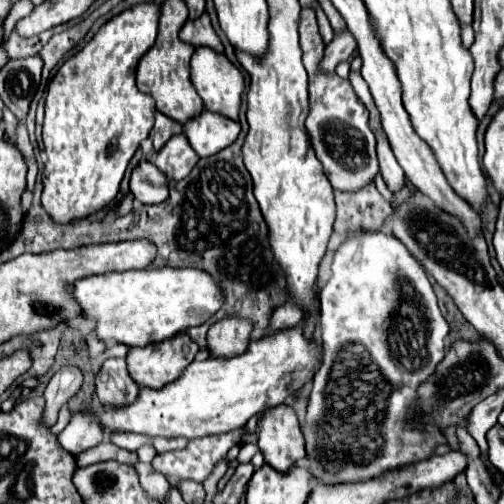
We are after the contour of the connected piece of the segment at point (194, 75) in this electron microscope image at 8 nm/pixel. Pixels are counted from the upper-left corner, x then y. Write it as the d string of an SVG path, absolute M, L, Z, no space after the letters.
M197 48L193 58L191 58L191 82L197 90L197 94L203 98L205 110L209 112L217 112L223 114L231 120L239 118L239 110L241 110L241 94L245 90L245 80L243 74L239 72L239 68L235 68L225 54L217 54L211 48Z

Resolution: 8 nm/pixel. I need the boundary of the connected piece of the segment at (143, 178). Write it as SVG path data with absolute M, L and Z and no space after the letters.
M141 160L131 174L131 192L143 204L161 204L169 196L165 174L147 160Z

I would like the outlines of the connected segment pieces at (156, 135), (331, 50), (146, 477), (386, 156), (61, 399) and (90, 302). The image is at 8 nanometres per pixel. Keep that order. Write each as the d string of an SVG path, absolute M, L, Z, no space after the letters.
M157 112L157 114L155 114L155 126L153 126L151 136L149 136L149 138L153 140L155 152L161 150L161 146L163 146L171 136L175 136L175 134L179 134L179 132L181 132L181 124L179 124L179 122L173 122L173 120L167 118L165 114Z
M341 30L339 34L335 34L335 38L327 44L325 48L325 58L321 62L321 70L325 72L333 72L335 66L343 60L347 60L357 48L357 40L353 38L353 34L349 34L349 30Z
M141 460L133 468L137 470L139 480L141 480L141 486L145 488L147 495L151 496L151 498L157 498L157 500L163 500L165 494L167 494L167 490L171 488L169 482L167 482L167 478L161 476L161 474L157 474L151 464L145 464Z
M381 132L377 134L377 156L379 156L379 164L381 164L381 176L389 188L389 192L397 194L399 190L405 188L405 174L403 168L397 164L391 146L387 142L387 136Z
M63 366L61 370L57 370L51 376L51 380L49 380L49 384L47 384L45 392L43 392L43 396L47 400L45 414L43 414L43 422L47 426L53 426L57 422L59 408L71 396L75 396L79 392L81 384L83 384L83 374L81 374L81 370L77 366Z
M145 268L127 272L105 272L99 276L81 278L75 282L75 300L83 308L83 316L97 320L97 336L107 346L127 344L127 346L147 346L153 342L163 342L191 326L201 326L207 322L221 306L223 294L217 280L199 268Z

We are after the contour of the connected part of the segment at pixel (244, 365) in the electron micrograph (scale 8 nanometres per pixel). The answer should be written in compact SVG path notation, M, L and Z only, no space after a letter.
M301 326L279 330L277 334L253 338L241 356L207 358L205 362L191 362L185 372L161 390L143 388L133 404L121 408L107 408L87 404L95 410L103 428L127 430L147 436L185 436L199 438L209 434L223 434L247 424L255 414L283 404L293 386L303 386L313 380L313 374L323 358L323 344L315 338L305 338Z

